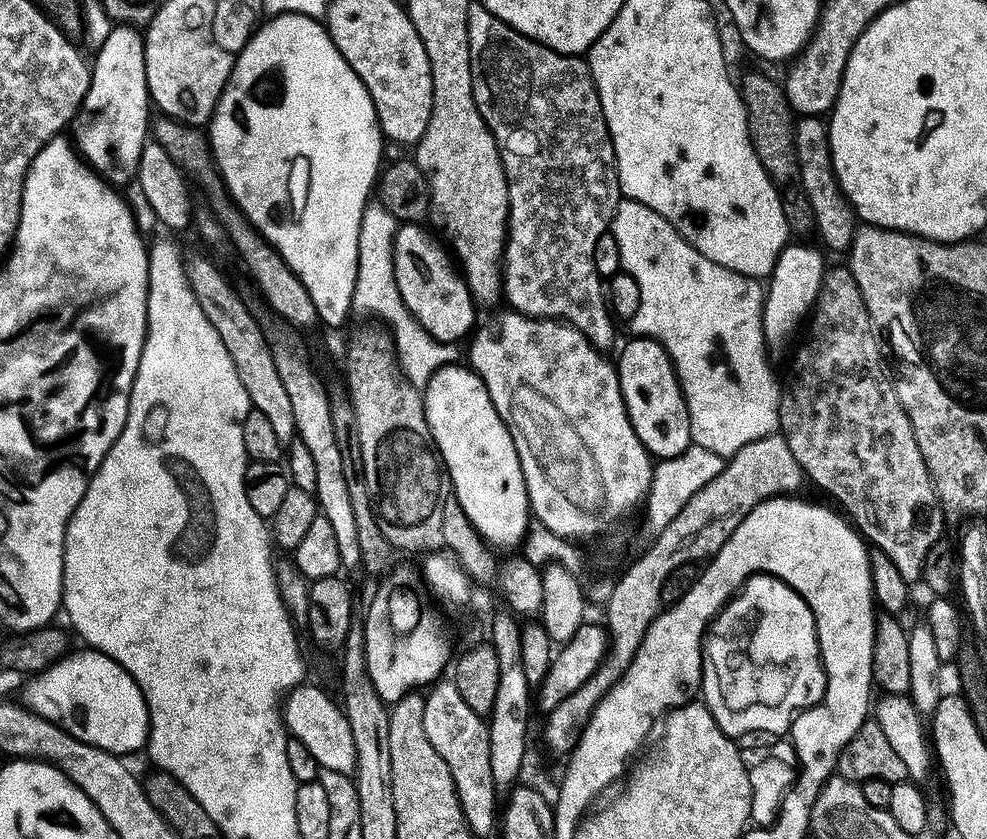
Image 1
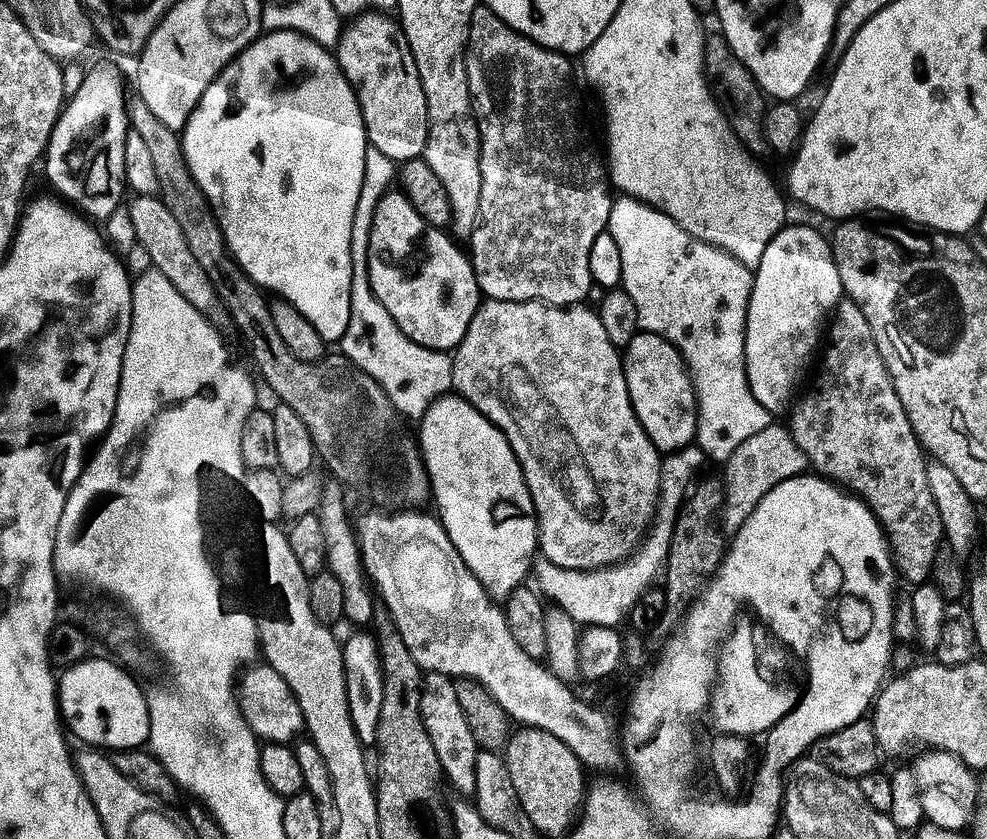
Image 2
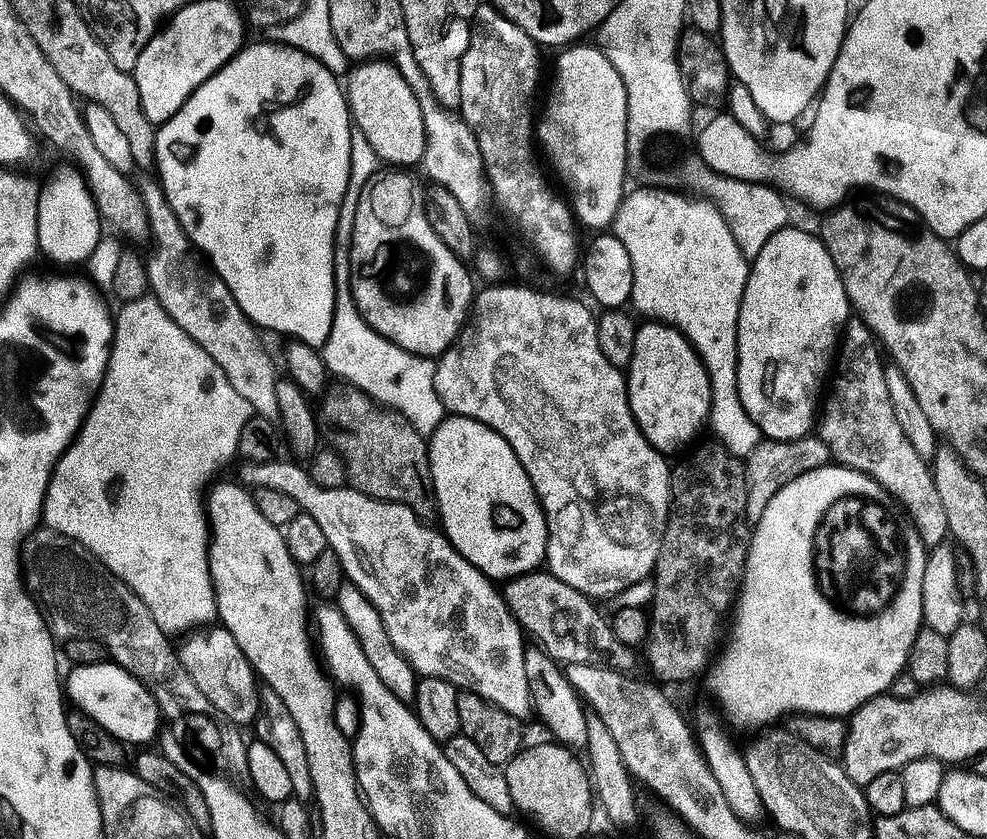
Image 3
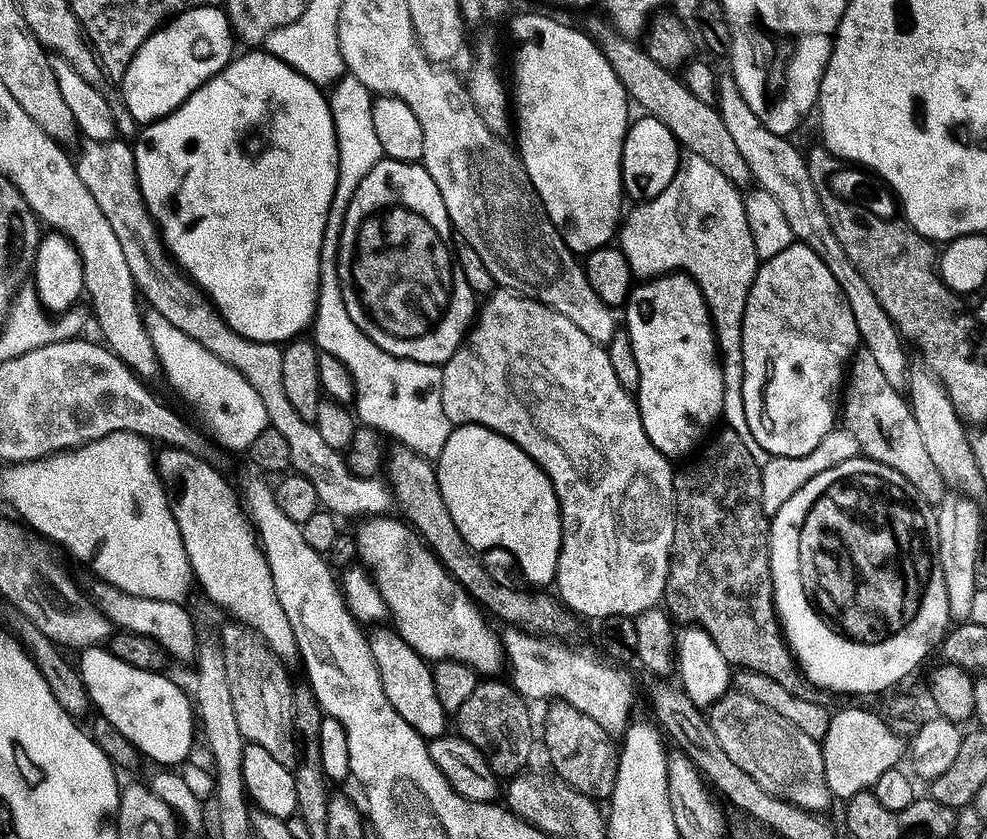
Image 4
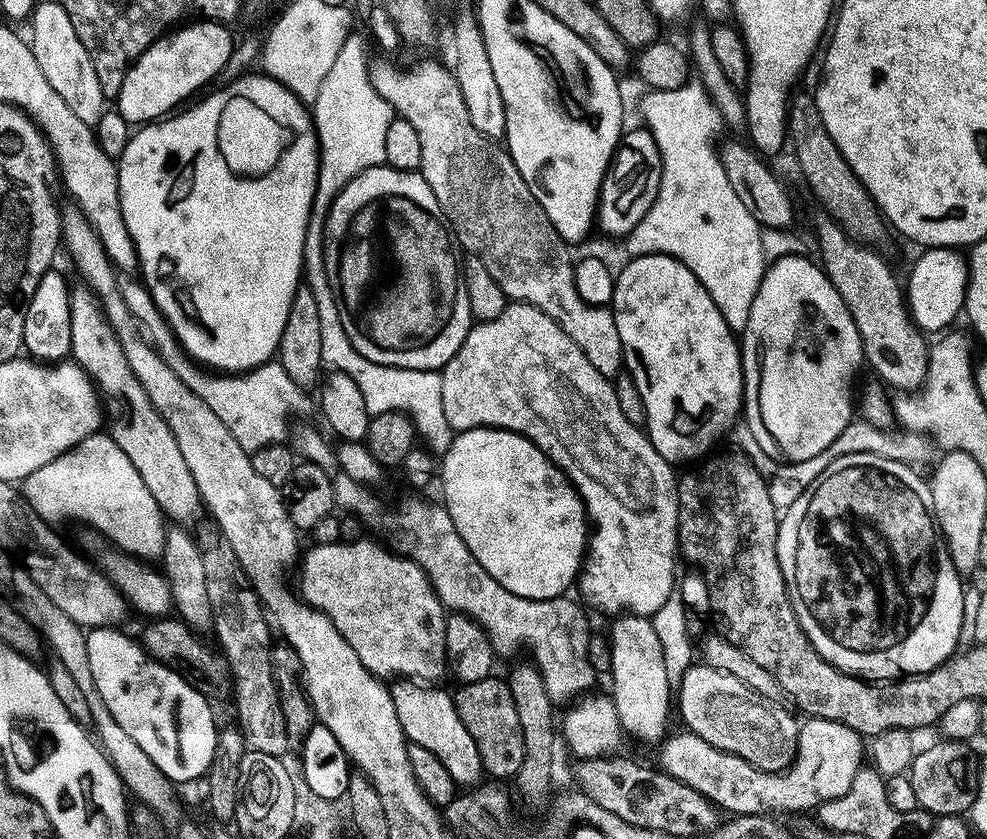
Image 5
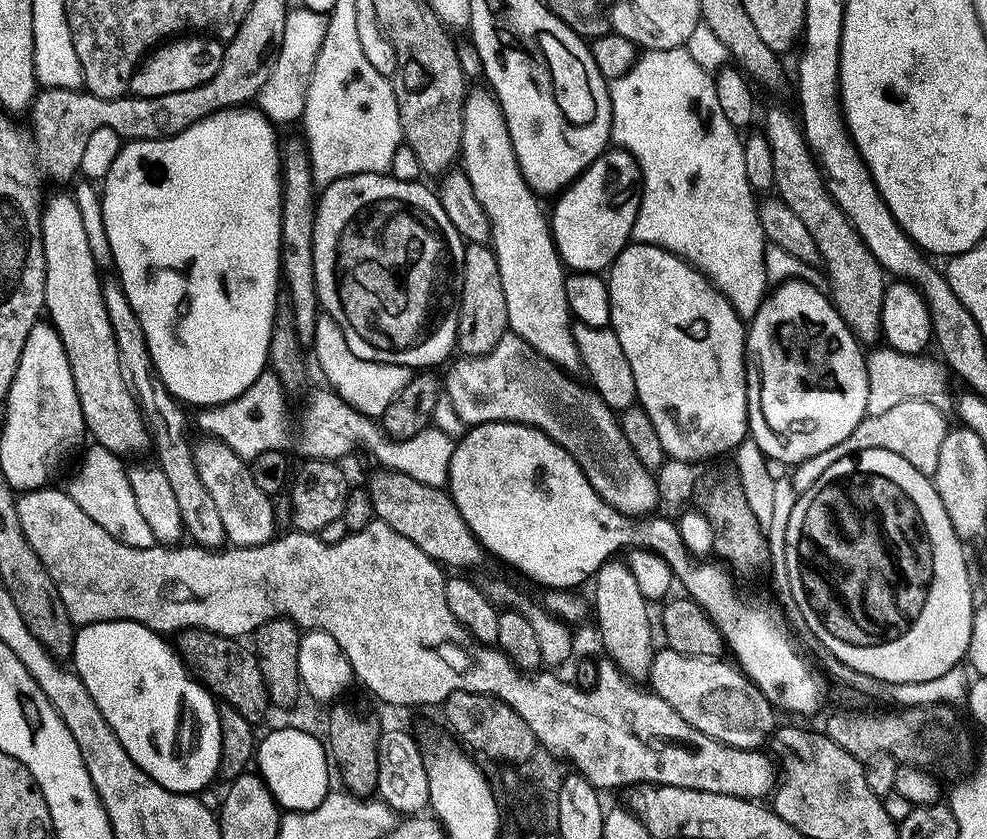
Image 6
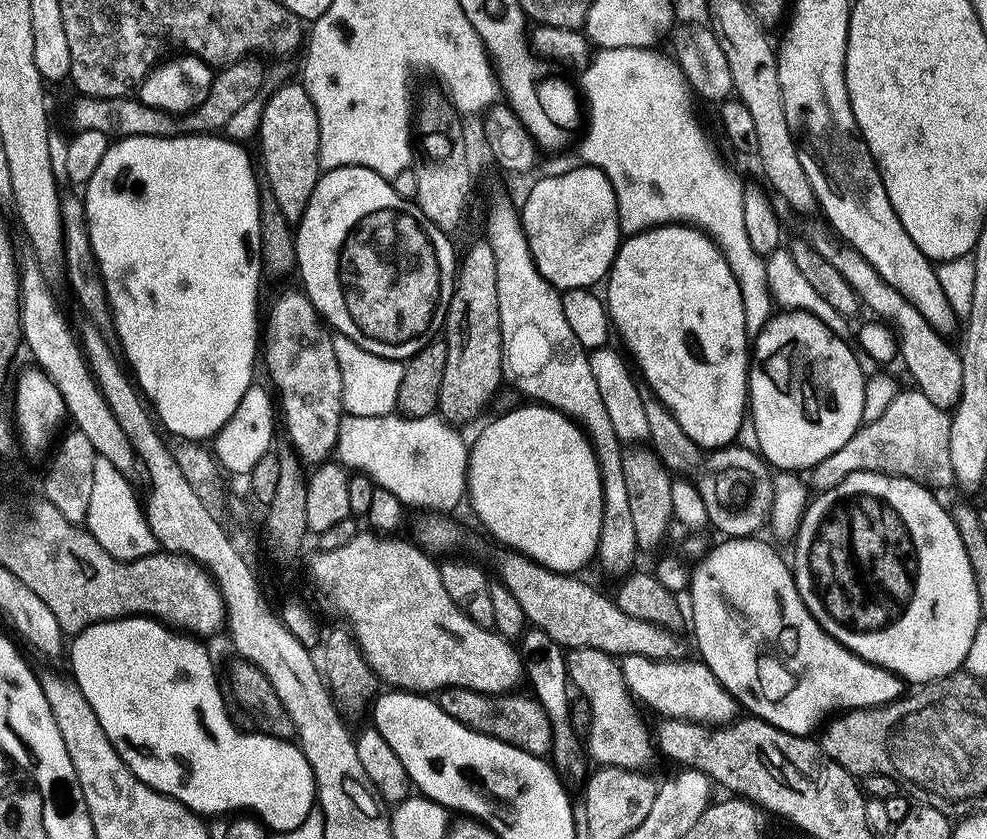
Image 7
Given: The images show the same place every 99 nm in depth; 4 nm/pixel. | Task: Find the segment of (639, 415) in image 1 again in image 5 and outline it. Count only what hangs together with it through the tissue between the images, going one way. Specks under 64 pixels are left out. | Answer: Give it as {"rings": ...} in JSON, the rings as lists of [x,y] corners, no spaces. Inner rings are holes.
{"rings":[[[637,256],[629,259],[629,261],[629,264],[616,276],[616,289],[610,307],[618,322],[618,335],[622,337],[624,367],[634,378],[634,382],[638,386],[638,394],[642,394],[642,402],[646,402],[648,439],[652,441],[652,445],[658,450],[658,454],[662,454],[662,458],[667,464],[679,466],[679,464],[689,463],[688,465],[691,465],[693,462],[703,461],[715,449],[712,447],[728,431],[729,435],[737,427],[738,421],[736,419],[739,416],[741,419],[742,416],[744,407],[744,358],[741,341],[738,339],[737,333],[730,330],[726,318],[722,318],[718,306],[714,306],[714,298],[710,298],[710,294],[704,289],[700,279],[683,262],[672,256]]]}

